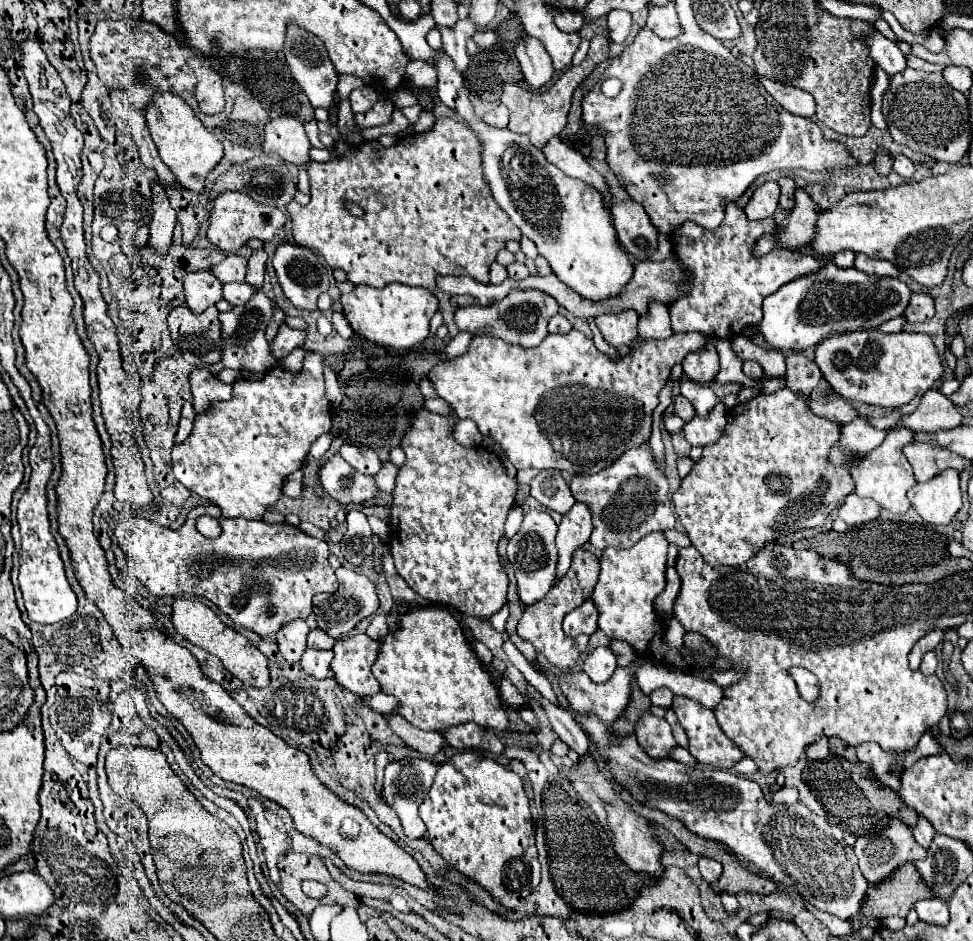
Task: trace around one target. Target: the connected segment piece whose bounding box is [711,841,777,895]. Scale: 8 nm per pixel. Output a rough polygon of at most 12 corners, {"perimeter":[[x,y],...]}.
{"perimeter":[[713,841],[723,873],[711,889],[719,893],[771,893],[771,879],[759,877]]}

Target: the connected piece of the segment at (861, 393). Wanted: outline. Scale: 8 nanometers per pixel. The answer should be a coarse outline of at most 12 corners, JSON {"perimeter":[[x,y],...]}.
{"perimeter":[[925,333],[827,337],[815,363],[845,399],[895,409],[943,375]]}

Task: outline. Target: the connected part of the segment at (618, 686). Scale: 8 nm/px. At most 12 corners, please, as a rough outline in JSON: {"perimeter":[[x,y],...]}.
{"perimeter":[[635,665],[617,667],[597,685],[583,671],[557,687],[579,713],[607,725],[625,711]]}

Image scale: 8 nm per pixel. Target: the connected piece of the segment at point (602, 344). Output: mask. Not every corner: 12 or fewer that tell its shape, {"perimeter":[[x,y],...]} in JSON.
{"perimeter":[[589,319],[595,347],[609,357],[619,361],[621,355],[613,349],[599,333],[593,319]]}

